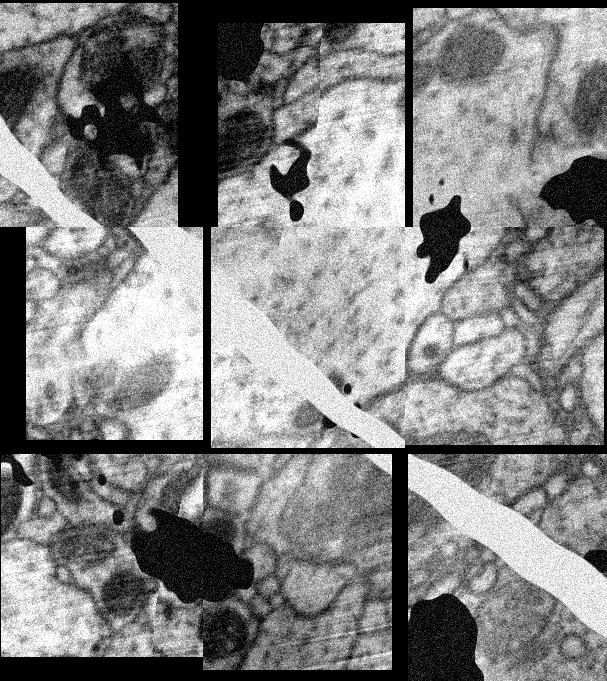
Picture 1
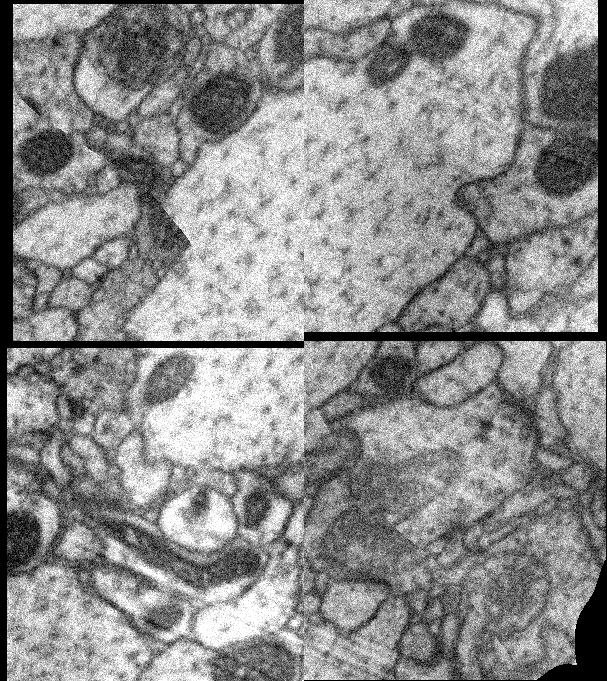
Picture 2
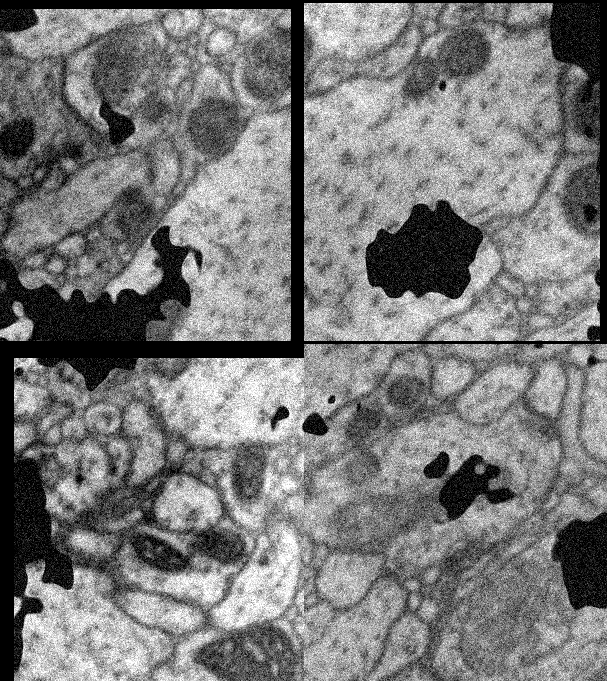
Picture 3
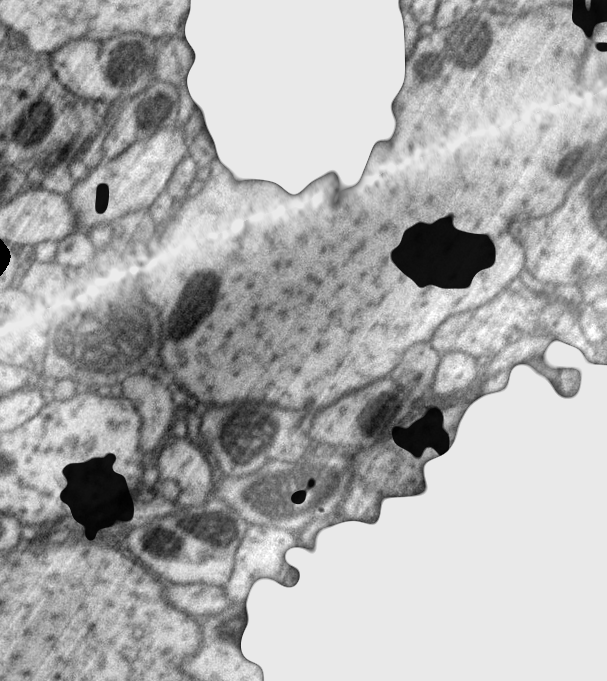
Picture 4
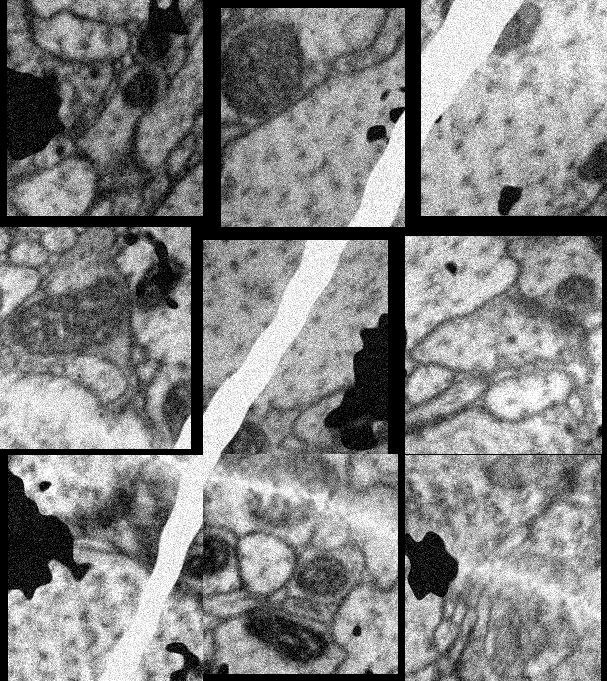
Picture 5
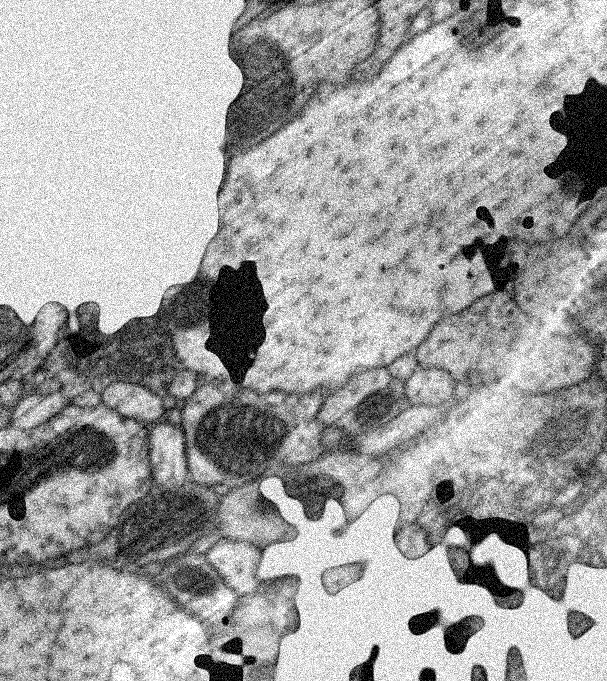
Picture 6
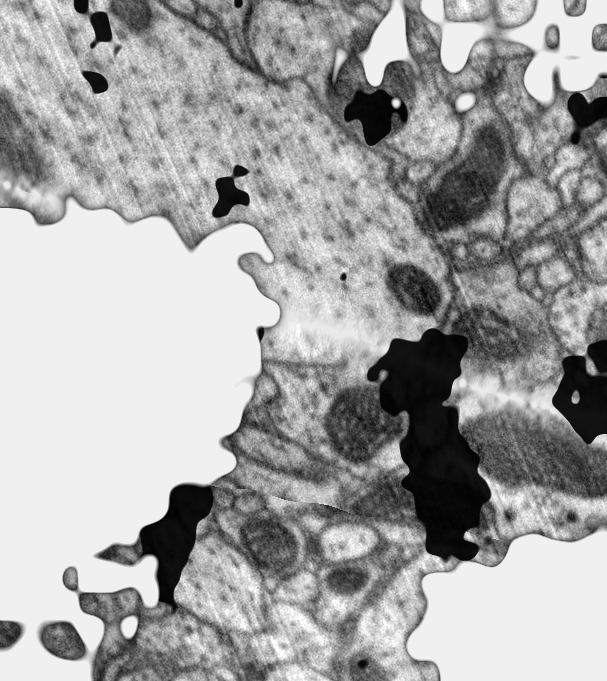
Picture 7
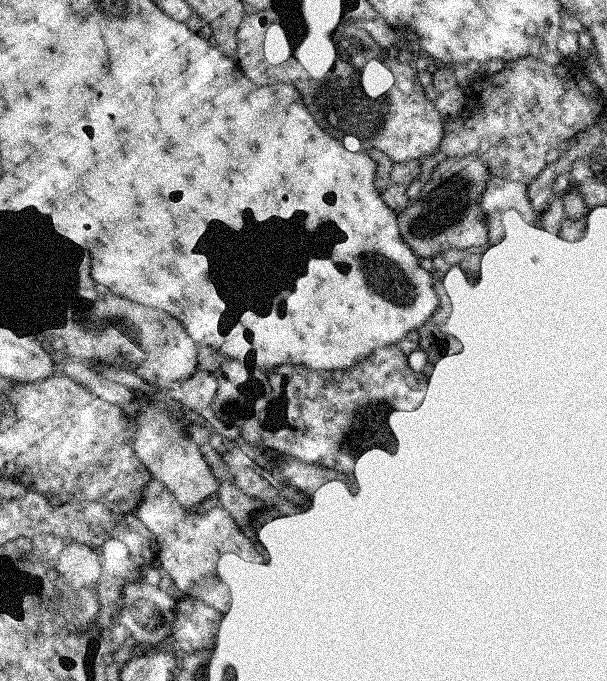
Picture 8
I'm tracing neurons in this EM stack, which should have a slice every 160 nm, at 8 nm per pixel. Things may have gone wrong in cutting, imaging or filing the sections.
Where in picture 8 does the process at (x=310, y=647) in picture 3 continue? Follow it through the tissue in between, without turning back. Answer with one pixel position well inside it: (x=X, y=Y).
(x=205, y=556)

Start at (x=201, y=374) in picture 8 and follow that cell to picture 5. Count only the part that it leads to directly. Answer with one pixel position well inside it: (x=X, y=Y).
(x=427, y=382)

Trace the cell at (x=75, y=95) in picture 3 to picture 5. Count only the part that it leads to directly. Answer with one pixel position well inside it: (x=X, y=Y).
(x=65, y=35)

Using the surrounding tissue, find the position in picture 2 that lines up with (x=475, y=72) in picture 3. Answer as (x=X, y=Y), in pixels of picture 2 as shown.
(x=456, y=44)

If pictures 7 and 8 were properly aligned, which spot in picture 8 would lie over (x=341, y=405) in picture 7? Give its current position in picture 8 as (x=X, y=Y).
(x=348, y=416)

